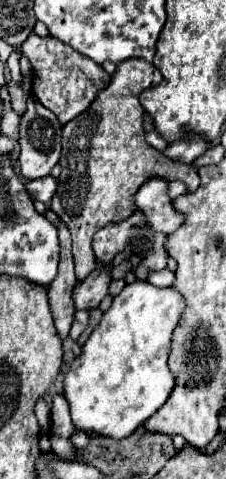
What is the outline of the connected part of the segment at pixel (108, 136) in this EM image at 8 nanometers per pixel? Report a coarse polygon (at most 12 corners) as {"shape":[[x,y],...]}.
{"shape":[[127,59],[63,127],[57,195],[77,279],[93,235],[135,211],[153,175],[199,187],[193,163],[145,141],[143,89],[163,81]]}

